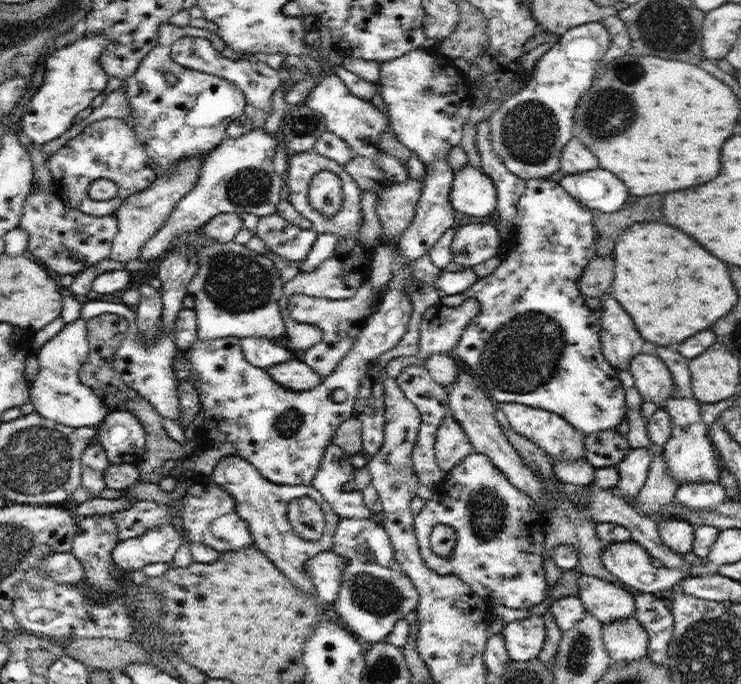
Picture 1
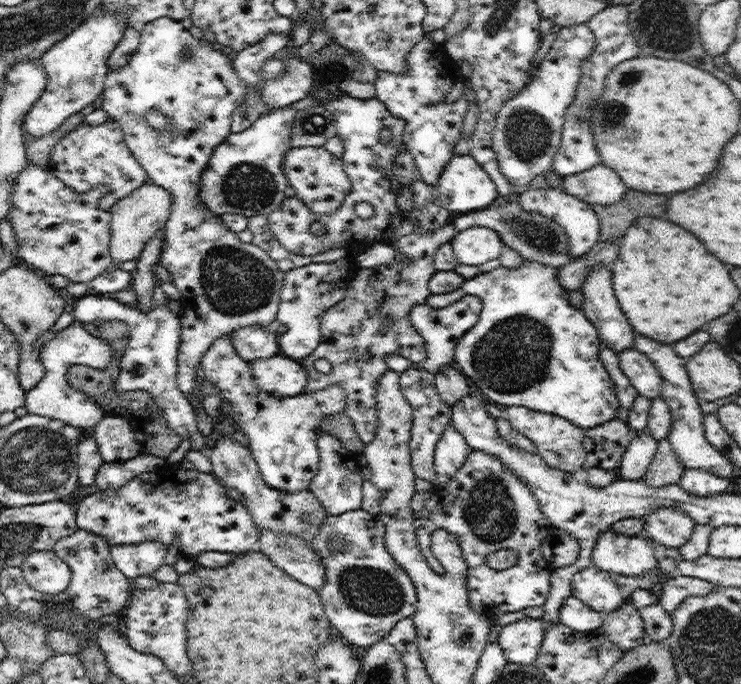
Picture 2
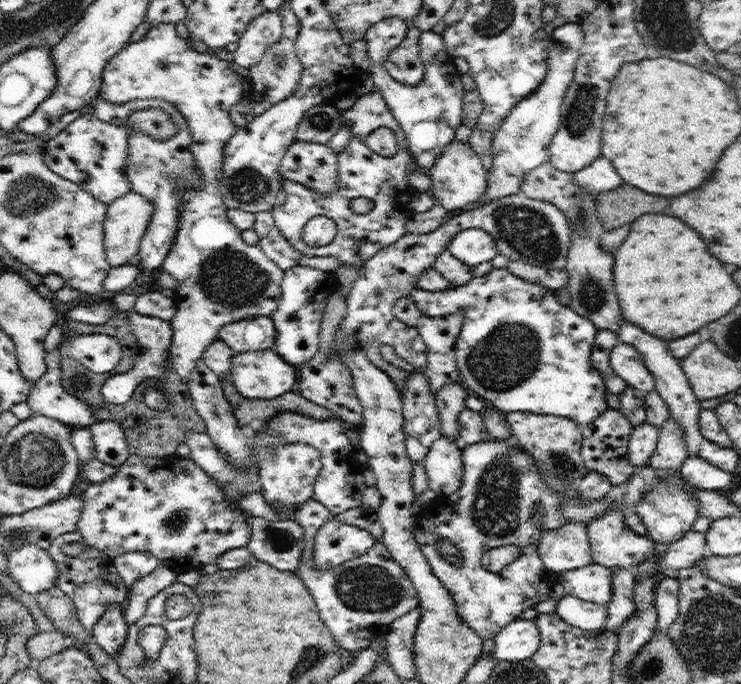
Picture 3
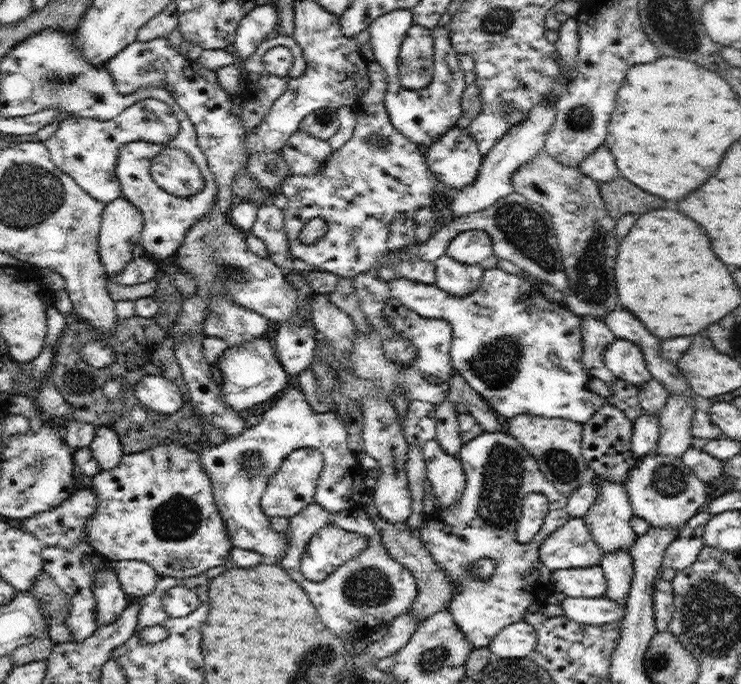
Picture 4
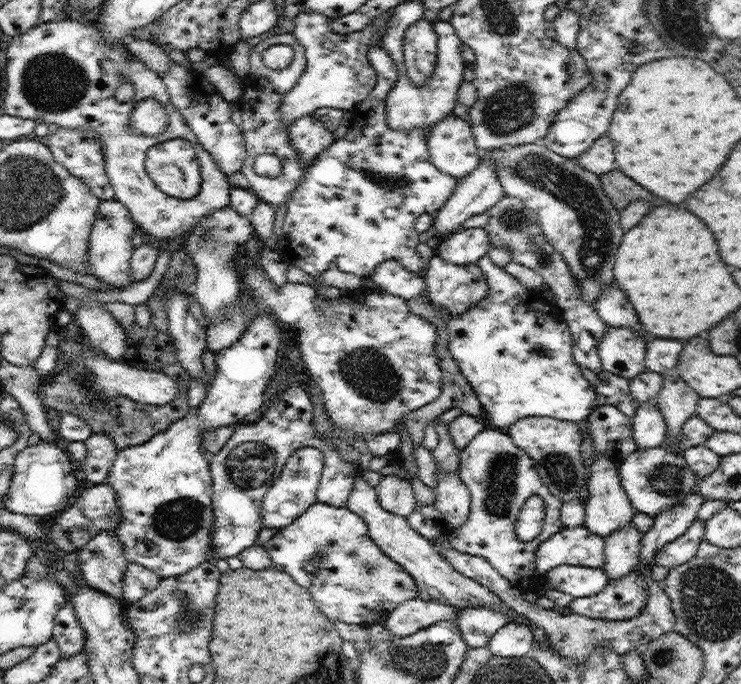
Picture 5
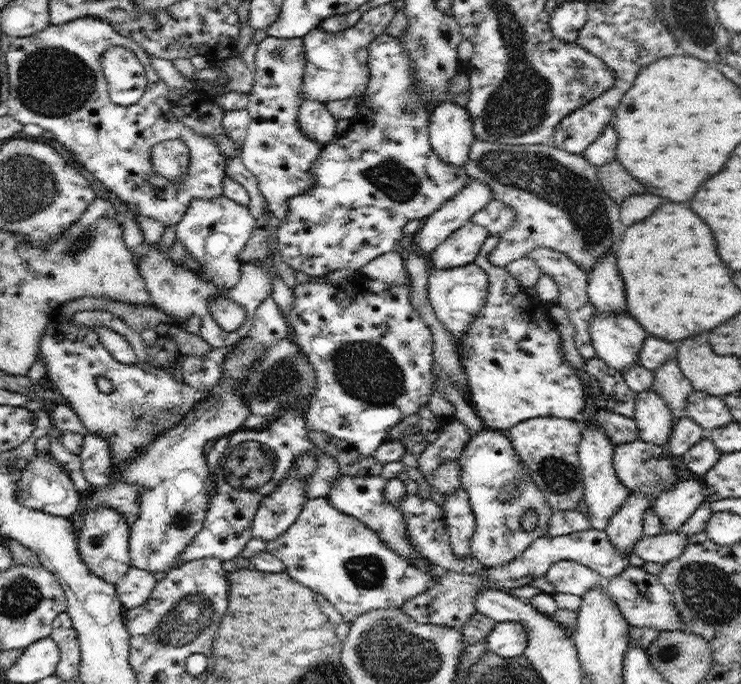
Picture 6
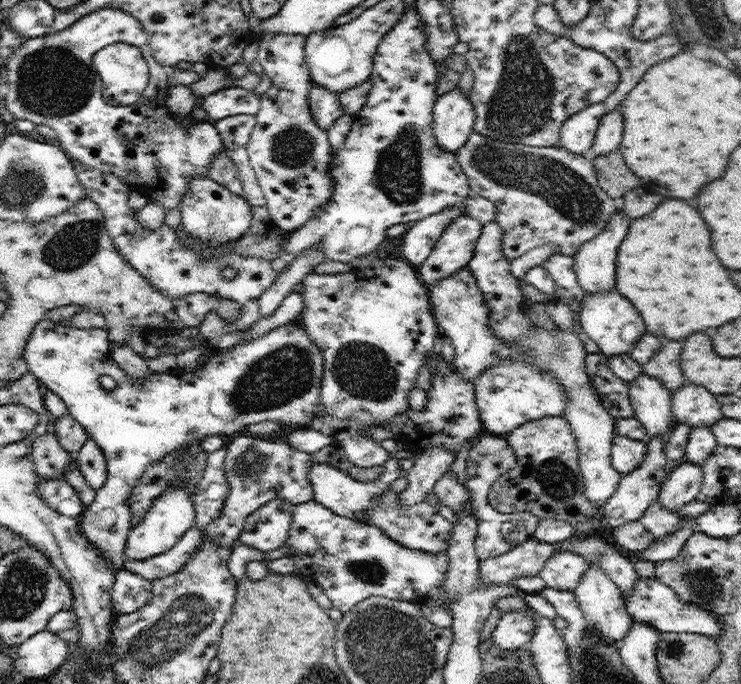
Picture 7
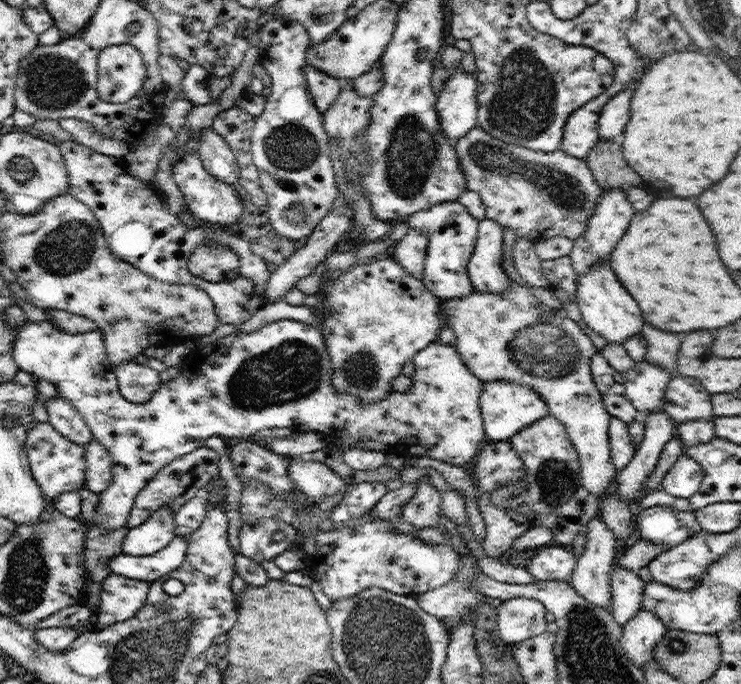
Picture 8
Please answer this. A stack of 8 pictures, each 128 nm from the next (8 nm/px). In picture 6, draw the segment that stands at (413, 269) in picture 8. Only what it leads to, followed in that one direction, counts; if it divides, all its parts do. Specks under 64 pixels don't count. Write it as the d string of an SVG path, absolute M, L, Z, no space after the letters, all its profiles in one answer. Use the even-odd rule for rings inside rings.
M470 179L458 196L454 196L438 211L422 220L420 229L414 234L416 248L420 250L422 256L430 256L438 244L458 228L464 227L474 214L482 211L492 200L492 192L486 184L482 184L482 180Z

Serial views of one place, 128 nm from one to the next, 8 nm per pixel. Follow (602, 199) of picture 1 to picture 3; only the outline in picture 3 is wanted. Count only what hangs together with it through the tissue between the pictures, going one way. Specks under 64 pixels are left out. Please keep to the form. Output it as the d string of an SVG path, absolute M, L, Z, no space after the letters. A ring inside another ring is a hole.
M602 156L573 175L574 181L578 185L584 186L584 189L594 198L602 192L614 191L622 184L622 180L620 180L618 172L614 170L614 166L610 164L610 160L606 160Z

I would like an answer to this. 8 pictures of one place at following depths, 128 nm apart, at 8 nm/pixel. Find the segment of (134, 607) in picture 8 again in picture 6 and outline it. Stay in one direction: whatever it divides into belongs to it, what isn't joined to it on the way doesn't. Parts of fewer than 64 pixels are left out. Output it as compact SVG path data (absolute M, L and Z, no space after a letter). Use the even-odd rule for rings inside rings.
M131 565L130 570L115 586L124 608L127 610L144 605L147 598L152 594L158 579L158 575Z

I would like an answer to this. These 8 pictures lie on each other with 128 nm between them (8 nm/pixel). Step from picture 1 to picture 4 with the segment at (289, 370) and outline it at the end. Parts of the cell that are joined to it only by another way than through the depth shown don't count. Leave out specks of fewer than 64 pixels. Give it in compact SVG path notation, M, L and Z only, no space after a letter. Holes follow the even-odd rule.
M266 336L240 347L229 346L222 353L218 368L223 376L223 399L229 404L229 408L232 407L236 412L262 404L266 400L273 400L274 396L281 394L294 381L280 364L277 351L270 347Z

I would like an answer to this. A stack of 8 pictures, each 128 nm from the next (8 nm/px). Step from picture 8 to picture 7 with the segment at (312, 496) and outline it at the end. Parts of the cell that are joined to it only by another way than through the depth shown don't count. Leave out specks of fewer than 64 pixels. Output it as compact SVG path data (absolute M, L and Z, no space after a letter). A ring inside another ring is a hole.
M390 456L384 465L383 473L376 480L368 482L356 480L352 475L328 464L314 464L309 472L314 499L317 503L329 508L334 514L362 521L365 512L369 510L369 506L375 504L383 492L389 490L391 484L400 476L399 461L398 458L391 458Z

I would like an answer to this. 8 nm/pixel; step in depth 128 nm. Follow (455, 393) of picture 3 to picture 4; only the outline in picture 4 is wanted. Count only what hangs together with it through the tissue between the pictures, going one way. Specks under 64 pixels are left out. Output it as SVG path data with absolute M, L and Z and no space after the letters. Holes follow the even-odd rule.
M450 400L442 401L435 407L436 436L435 439L442 445L446 452L452 456L458 455L463 445L461 430L459 427L459 413L456 406Z

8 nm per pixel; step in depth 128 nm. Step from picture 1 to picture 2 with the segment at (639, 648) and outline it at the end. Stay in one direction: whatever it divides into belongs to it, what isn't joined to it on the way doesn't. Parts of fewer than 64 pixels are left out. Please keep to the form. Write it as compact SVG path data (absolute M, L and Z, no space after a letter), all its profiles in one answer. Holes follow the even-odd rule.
M631 598L625 600L614 612L603 615L600 632L613 646L628 651L647 640L644 621Z

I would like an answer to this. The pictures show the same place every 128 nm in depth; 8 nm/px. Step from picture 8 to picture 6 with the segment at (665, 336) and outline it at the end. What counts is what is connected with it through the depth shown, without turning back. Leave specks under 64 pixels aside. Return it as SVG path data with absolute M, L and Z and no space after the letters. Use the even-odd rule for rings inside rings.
M668 360L653 373L655 379L652 389L666 401L675 420L686 417L687 398L694 388L680 370L677 360Z

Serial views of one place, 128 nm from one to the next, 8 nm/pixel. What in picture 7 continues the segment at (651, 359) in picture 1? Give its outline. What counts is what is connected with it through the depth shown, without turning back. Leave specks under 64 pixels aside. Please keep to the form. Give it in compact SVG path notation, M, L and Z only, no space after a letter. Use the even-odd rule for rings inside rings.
M618 290L608 292L608 294L606 292L592 294L586 291L586 298L583 300L578 316L586 335L598 345L601 353L608 357L631 352L634 345L646 332L646 326L644 326L642 318L638 316L636 308L630 304L630 300L624 300Z

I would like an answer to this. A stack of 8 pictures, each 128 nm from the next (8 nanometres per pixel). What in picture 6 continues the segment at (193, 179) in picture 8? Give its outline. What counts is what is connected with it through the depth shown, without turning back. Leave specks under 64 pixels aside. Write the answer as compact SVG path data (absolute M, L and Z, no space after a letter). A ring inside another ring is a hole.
M222 194L218 199L193 199L176 225L177 240L199 263L203 276L215 286L233 288L241 277L240 253L254 233L255 219L244 204Z

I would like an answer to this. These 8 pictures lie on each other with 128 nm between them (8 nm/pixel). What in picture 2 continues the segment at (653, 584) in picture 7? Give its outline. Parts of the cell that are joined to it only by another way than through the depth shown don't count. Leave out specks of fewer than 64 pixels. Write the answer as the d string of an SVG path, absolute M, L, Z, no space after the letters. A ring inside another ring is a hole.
M574 595L562 602L559 612L560 622L578 632L599 630L603 614L592 610Z

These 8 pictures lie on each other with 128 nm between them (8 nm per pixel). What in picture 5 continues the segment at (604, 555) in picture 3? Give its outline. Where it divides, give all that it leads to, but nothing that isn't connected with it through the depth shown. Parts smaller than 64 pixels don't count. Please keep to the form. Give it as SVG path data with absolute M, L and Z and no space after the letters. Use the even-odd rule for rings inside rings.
M598 452L593 464L589 466L588 499L585 502L585 522L583 525L590 532L604 539L613 532L633 524L633 518L636 513L624 487L621 485L618 463L619 461L607 456L605 452Z

